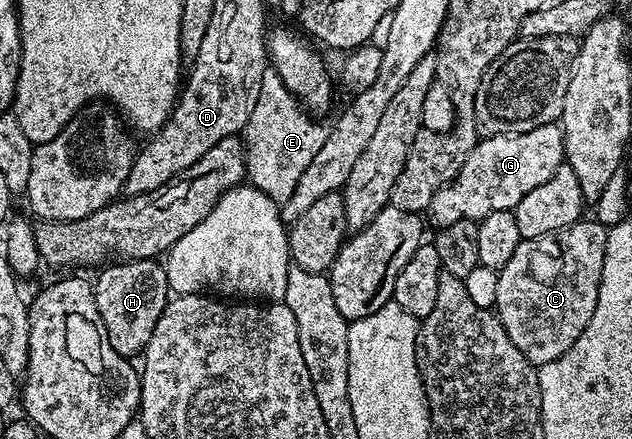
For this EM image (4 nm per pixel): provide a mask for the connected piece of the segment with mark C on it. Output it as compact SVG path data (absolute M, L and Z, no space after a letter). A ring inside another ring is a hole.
M583 219L555 233L525 238L518 244L516 251L512 251L512 259L508 259L506 266L497 270L499 282L493 308L508 339L529 359L531 365L541 367L564 355L564 351L568 351L576 339L580 339L584 327L588 327L596 311L596 299L602 282L606 230L607 226L597 219ZM560 325L574 327L568 331L556 331Z

